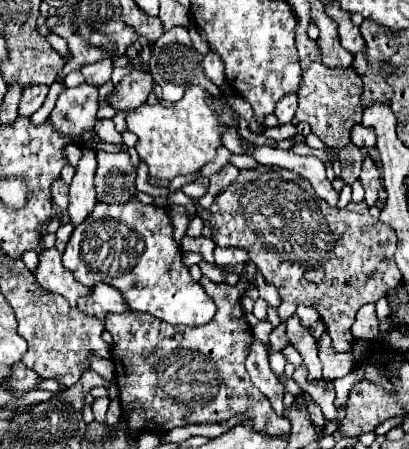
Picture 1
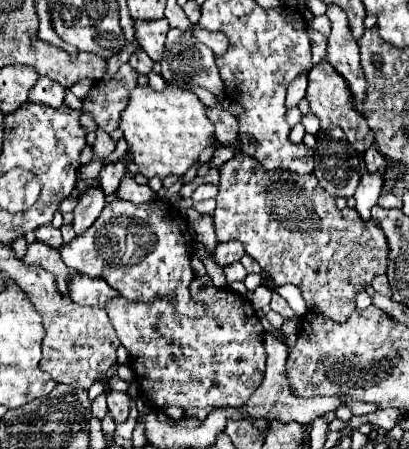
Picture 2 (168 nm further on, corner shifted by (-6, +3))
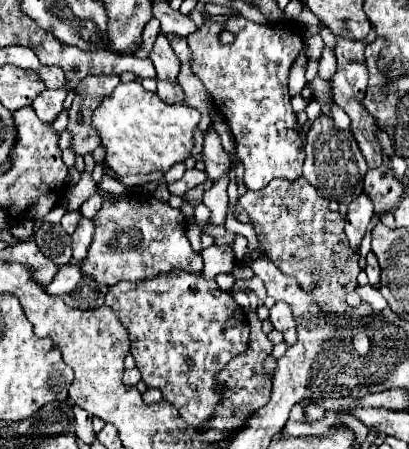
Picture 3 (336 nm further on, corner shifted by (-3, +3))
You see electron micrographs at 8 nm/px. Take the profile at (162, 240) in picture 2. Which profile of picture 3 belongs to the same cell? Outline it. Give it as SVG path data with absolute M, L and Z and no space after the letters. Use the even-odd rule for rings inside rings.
M124 197L120 201L104 199L102 209L94 217L96 233L84 261L78 263L84 275L112 287L120 281L142 283L168 271L202 271L202 257L192 251L186 237L186 219L182 211L154 197Z

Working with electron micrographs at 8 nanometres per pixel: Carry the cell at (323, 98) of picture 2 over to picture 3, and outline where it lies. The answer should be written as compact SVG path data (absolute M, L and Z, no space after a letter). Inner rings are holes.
M317 75L312 83L308 83L308 85L310 85L310 89L312 89L312 97L314 97L314 101L318 101L322 107L324 107L324 105L332 107L334 99L332 99L331 87L327 81L320 79Z

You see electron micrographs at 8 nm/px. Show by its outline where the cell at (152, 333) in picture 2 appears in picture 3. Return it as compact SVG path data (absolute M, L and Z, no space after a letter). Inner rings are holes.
M170 271L138 285L118 283L110 287L104 303L116 311L116 317L128 329L132 343L130 353L142 373L142 381L150 389L160 389L162 399L172 403L186 423L198 427L204 423L204 419L210 419L212 411L216 411L216 403L220 403L220 391L216 391L216 373L220 373L220 369L224 369L236 355L248 351L250 343L246 315L232 295L218 289L214 279L204 279L200 273Z

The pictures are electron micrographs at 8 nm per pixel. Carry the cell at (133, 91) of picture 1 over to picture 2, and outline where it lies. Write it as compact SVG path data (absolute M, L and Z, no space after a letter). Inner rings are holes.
M123 65L111 79L97 81L83 99L83 113L89 113L95 125L107 133L119 127L119 115L127 107L127 95L137 87L137 71Z

